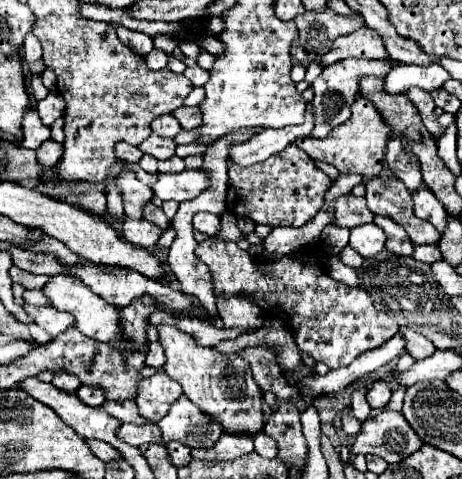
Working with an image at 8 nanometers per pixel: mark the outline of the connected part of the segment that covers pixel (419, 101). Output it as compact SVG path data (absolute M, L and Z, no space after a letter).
M409 87L409 89L407 89L407 97L409 97L409 101L417 107L417 113L419 113L423 125L427 127L427 131L429 131L431 135L435 135L435 137L441 137L443 131L441 131L441 127L439 127L439 123L437 123L437 117L435 117L435 113L433 113L433 105L435 105L435 103L433 103L431 95L429 95L427 91L423 91L421 87Z

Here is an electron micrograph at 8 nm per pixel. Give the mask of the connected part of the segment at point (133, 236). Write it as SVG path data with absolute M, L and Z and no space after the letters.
M125 219L121 225L121 235L125 241L137 245L137 247L153 247L165 229L157 227L155 223L147 219Z

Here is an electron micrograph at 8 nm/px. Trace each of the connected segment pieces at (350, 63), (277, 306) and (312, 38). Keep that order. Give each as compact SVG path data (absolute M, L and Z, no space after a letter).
M343 59L341 63L333 63L323 69L323 73L313 81L311 89L315 93L311 105L313 105L313 115L315 115L315 127L311 137L315 139L325 139L331 129L343 125L351 117L351 103L355 101L359 93L359 77L361 75L377 75L385 77L391 71L391 63L387 61L371 61L371 59Z
M213 237L199 243L195 255L209 267L215 295L249 297L265 315L281 319L287 327L291 327L299 349L315 361L325 363L329 369L349 365L355 357L381 347L399 331L399 325L389 315L373 307L365 289L339 283L331 279L323 267L305 263L309 257L307 249L293 251L291 255L269 263L251 259L251 255L239 249L233 241Z
M331 7L323 11L305 11L295 19L299 29L299 43L305 47L307 55L325 55L333 39L353 33L365 25L359 15L337 15Z

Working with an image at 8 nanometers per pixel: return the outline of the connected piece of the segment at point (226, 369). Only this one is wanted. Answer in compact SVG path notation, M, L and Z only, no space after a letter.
M157 325L159 343L165 349L167 363L163 371L183 387L183 393L201 407L211 419L221 419L225 423L225 433L249 431L257 435L263 431L263 411L261 411L261 389L251 375L251 367L245 359L235 353L217 353L213 347L201 347L191 335L183 333L175 325Z

